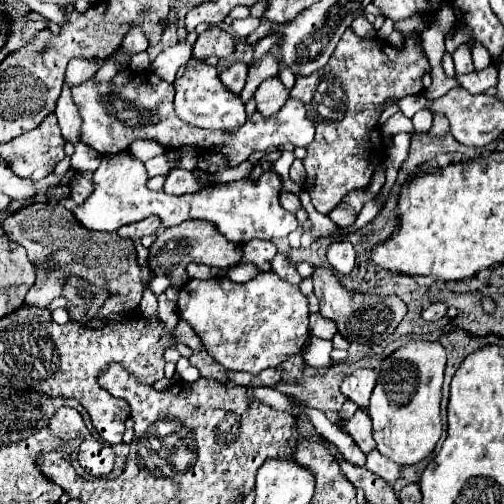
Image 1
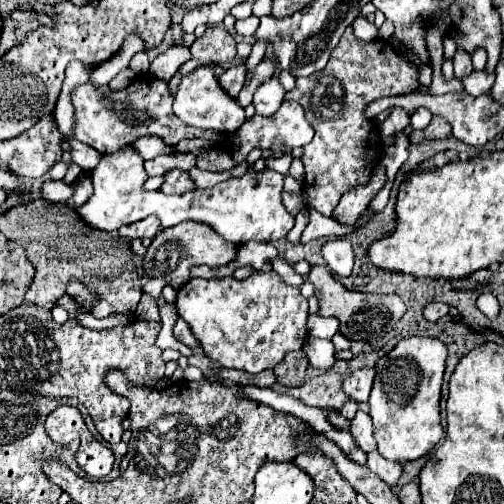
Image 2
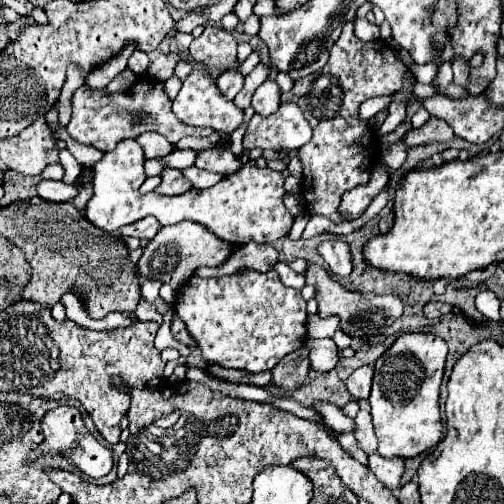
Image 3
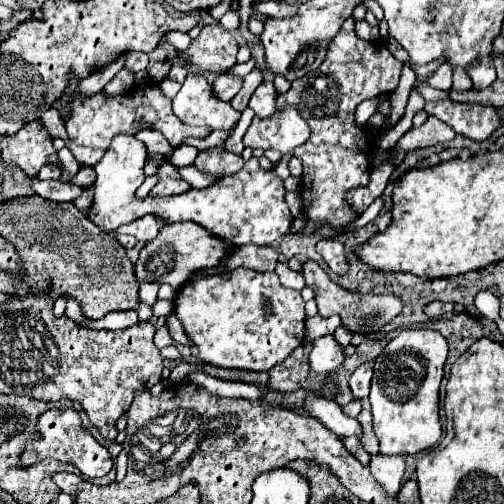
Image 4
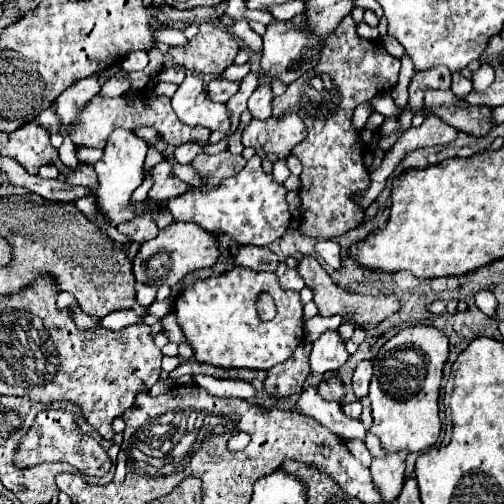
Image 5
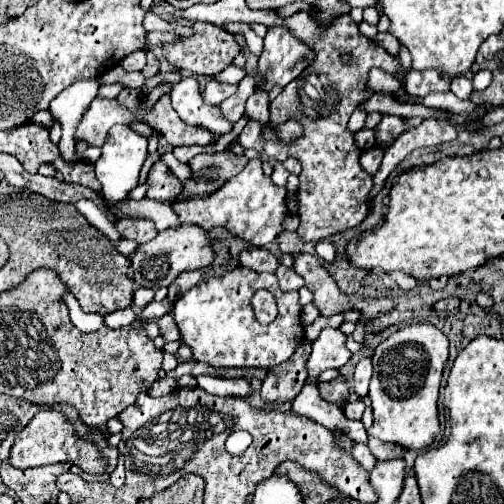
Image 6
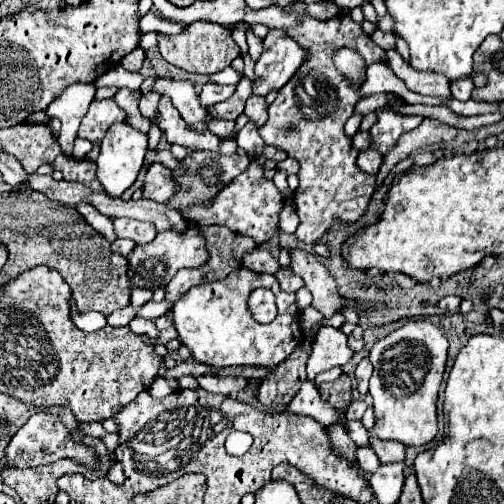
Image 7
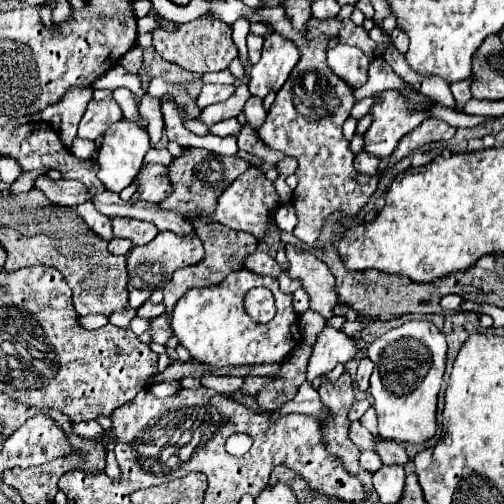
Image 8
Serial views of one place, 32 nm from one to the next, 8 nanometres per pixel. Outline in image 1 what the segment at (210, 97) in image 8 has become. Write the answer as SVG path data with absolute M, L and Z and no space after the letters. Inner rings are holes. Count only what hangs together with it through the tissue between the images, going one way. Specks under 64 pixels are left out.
M236 62L232 66L226 66L220 72L220 80L232 94L240 94L240 90L244 88L244 82L246 82L246 74L248 74L248 64Z

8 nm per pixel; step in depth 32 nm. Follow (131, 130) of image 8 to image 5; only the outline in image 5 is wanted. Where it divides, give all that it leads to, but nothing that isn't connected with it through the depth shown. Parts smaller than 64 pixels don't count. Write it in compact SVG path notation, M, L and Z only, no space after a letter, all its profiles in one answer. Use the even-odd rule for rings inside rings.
M116 128L112 132L112 136L108 138L102 158L94 164L96 174L98 174L98 184L100 184L96 190L96 204L112 226L116 226L124 220L132 220L136 216L136 212L140 212L140 206L136 210L130 206L132 204L130 196L142 184L142 166L144 166L146 152L148 152L146 140L138 138L134 132Z

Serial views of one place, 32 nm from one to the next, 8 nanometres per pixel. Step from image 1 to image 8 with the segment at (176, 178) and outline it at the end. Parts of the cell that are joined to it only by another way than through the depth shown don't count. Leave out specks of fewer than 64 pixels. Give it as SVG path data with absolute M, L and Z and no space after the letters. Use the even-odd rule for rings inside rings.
M142 164L132 184L136 184L136 192L140 194L140 200L146 202L160 202L172 190L168 184L166 166L162 164Z

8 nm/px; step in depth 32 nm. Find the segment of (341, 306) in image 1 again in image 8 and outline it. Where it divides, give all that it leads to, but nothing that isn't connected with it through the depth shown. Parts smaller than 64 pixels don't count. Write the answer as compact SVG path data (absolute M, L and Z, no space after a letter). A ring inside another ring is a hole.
M284 244L288 258L288 274L302 282L302 288L310 296L310 310L322 314L326 320L332 318L332 308L338 304L338 294L334 290L334 276L312 252Z

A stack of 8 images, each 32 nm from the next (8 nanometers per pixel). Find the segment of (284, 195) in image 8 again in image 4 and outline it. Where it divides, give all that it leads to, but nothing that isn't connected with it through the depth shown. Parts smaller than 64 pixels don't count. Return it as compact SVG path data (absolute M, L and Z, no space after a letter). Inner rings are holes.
M293 151L283 155L280 161L276 164L276 167L273 169L275 174L283 181L290 176L290 171L288 169L288 162L290 158L292 158L292 156L294 156Z

